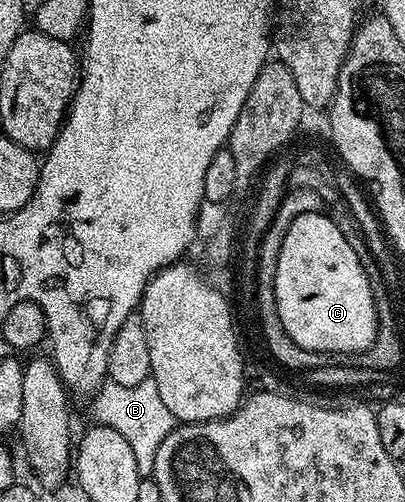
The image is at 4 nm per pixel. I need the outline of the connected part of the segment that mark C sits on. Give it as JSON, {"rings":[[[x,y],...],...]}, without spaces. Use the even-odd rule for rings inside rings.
{"rings":[[[324,211],[298,215],[286,231],[280,244],[276,270],[270,282],[270,292],[276,300],[278,319],[298,347],[324,353],[364,353],[376,338],[376,308],[370,291],[368,276],[362,271],[362,263],[354,251],[348,233],[343,233],[327,217]]]}

